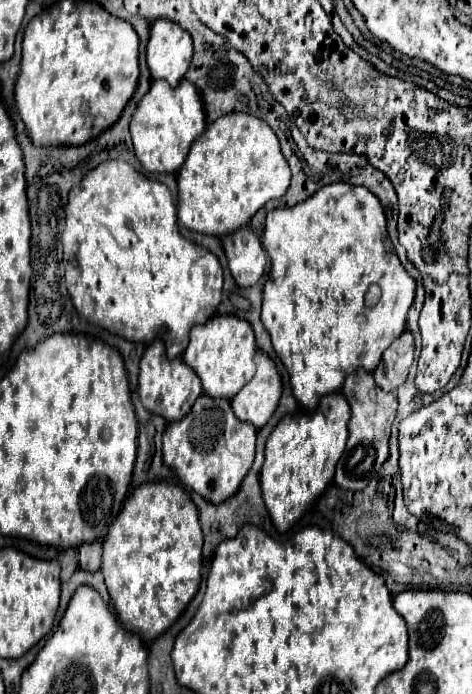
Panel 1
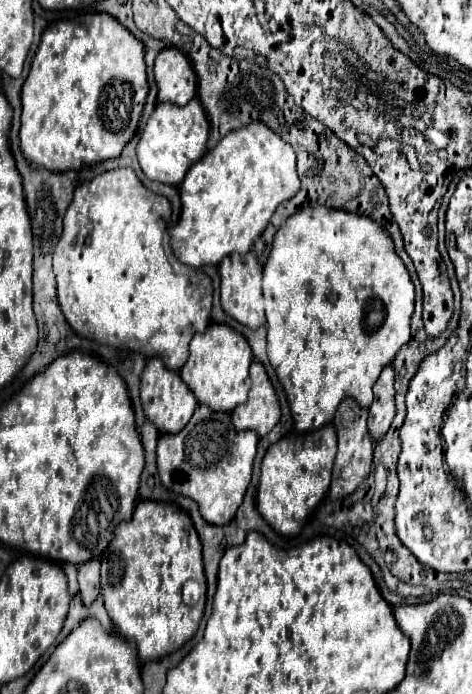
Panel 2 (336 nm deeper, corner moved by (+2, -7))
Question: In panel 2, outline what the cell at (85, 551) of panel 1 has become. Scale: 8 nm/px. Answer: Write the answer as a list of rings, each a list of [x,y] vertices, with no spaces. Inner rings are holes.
[[[91,559],[83,563],[79,571],[79,595],[85,605],[91,605],[99,597],[99,559]]]

